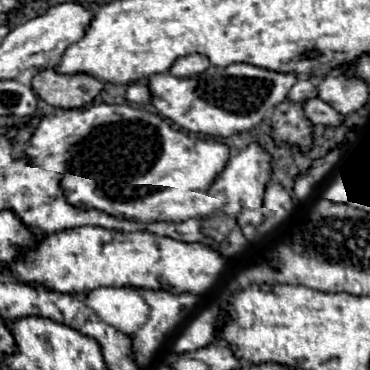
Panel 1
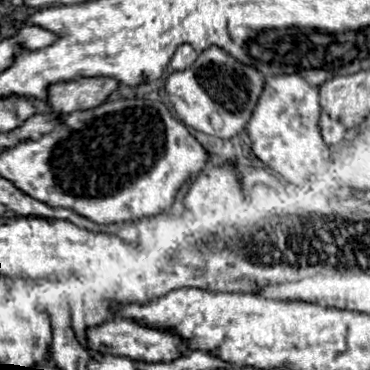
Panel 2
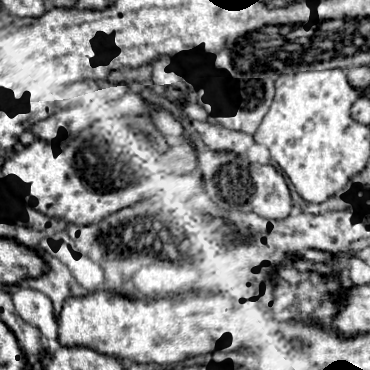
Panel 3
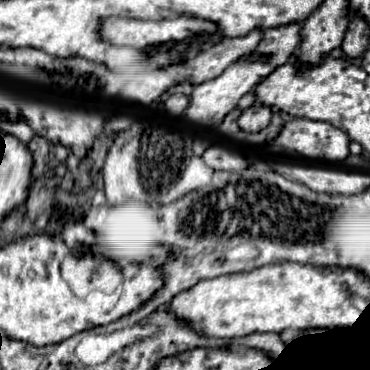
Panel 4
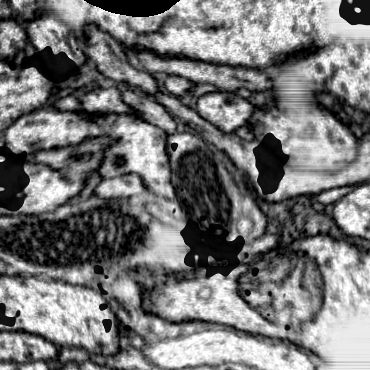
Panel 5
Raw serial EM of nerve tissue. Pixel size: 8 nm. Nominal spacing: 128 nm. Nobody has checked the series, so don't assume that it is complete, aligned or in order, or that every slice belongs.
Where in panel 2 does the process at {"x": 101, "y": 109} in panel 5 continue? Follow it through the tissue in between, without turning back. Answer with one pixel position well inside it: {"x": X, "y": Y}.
{"x": 70, "y": 97}

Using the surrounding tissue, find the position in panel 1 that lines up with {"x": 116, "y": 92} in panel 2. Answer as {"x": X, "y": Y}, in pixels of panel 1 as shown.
{"x": 110, "y": 99}

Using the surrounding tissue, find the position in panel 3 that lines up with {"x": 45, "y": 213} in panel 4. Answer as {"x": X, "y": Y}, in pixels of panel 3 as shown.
{"x": 344, "y": 236}

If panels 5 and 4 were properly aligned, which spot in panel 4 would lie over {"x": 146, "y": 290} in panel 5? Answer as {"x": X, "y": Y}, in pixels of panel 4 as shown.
{"x": 218, "y": 260}

